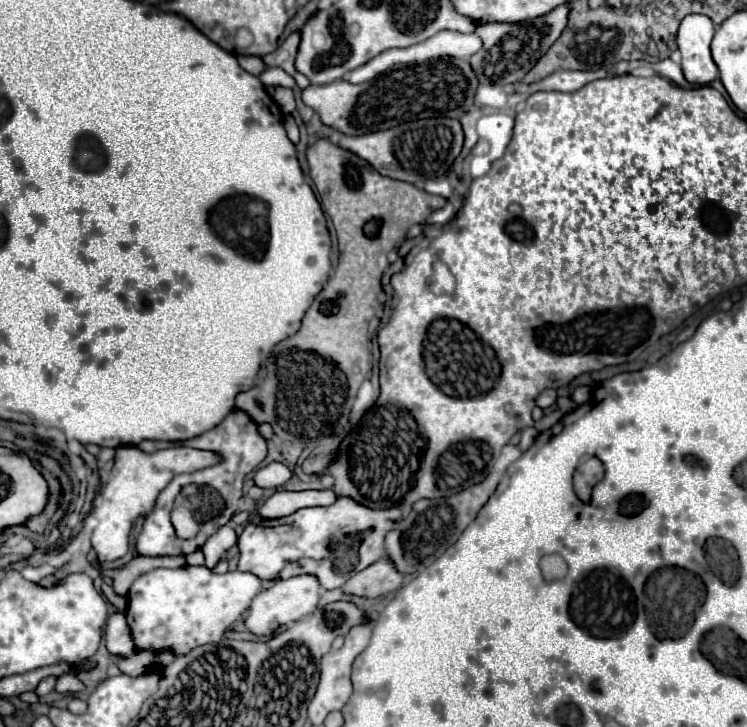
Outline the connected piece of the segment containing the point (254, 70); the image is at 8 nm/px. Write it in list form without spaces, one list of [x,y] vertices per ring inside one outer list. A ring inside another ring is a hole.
[[[237,56],[237,62],[243,70],[247,70],[249,74],[259,76],[260,73],[265,69],[265,64],[261,57],[257,56]]]

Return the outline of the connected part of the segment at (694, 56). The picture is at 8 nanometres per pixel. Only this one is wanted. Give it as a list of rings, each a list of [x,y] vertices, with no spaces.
[[[689,14],[683,18],[677,34],[681,50],[681,68],[685,80],[693,86],[707,86],[717,78],[717,66],[711,60],[711,38],[715,34],[713,22],[703,14]]]

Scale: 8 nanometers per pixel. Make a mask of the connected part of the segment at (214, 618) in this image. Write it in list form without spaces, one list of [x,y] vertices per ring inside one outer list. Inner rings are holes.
[[[183,566],[177,570],[167,568],[155,568],[149,574],[139,576],[127,592],[127,624],[133,638],[133,644],[137,650],[151,650],[155,654],[169,652],[173,656],[189,654],[189,650],[205,644],[217,644],[223,640],[225,630],[231,628],[231,624],[241,618],[247,610],[251,600],[261,592],[261,580],[255,574],[249,572],[225,572],[215,574],[207,566]]]

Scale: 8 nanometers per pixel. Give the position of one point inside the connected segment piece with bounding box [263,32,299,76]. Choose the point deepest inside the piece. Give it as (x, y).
(284, 56)

